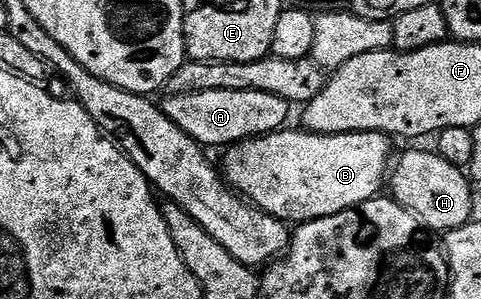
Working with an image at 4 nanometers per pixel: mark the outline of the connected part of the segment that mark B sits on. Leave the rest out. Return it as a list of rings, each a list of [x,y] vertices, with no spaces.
[[[282,129],[273,131],[270,135],[257,135],[254,139],[244,139],[242,143],[234,143],[224,152],[225,171],[223,167],[223,178],[226,183],[230,184],[234,192],[240,193],[252,206],[259,207],[269,215],[274,215],[276,219],[284,219],[286,224],[296,225],[315,221],[319,217],[331,217],[335,213],[343,213],[352,207],[358,207],[363,201],[376,199],[382,194],[381,186],[386,186],[387,176],[391,171],[391,159],[389,163],[389,154],[392,153],[393,147],[390,136],[385,135],[382,131],[356,131],[355,133],[343,133],[342,135],[316,135],[313,131],[298,129],[298,131],[289,131]]]

